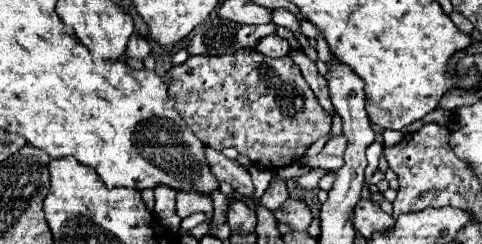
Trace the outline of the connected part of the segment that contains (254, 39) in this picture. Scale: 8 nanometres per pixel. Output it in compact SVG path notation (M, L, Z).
M214 16L194 32L186 50L190 56L232 54L242 48L256 48L256 44L264 36L270 36L274 32L276 32L276 26L272 22L262 26L248 26L248 24L238 24L234 20L222 20Z

